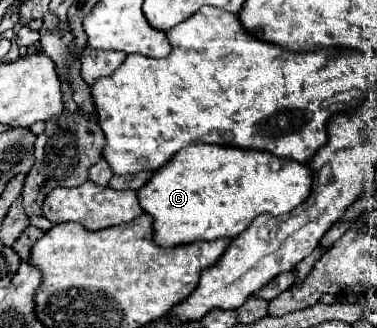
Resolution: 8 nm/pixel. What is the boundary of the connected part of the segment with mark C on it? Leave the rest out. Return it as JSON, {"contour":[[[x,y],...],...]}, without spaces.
{"contour":[[[191,144],[179,150],[167,166],[159,168],[153,178],[137,190],[141,208],[153,216],[155,234],[159,246],[179,246],[199,240],[217,240],[217,238],[235,238],[263,212],[271,216],[281,216],[303,202],[307,202],[313,184],[313,170],[297,160],[279,158],[265,150],[235,148],[221,144]]]}

